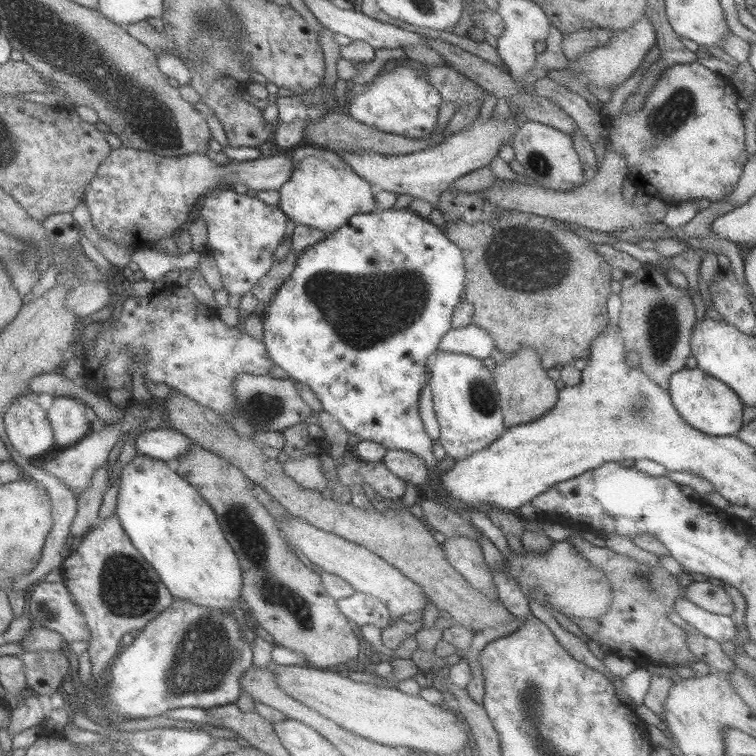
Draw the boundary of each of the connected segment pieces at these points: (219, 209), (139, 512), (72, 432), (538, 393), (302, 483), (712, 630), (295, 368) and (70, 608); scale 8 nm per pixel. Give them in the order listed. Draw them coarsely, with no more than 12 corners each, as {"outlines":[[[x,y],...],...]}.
{"outlines":[[[231,187],[206,195],[208,254],[243,295],[276,262],[288,215]],[[137,454],[115,513],[173,600],[233,614],[238,557],[170,462]],[[56,397],[47,410],[60,449],[91,432],[86,404]],[[533,348],[492,372],[507,428],[540,418],[559,399]],[[321,457],[282,462],[285,475],[306,490],[327,488]],[[687,598],[674,612],[720,643],[737,636],[731,616],[706,612]],[[355,214],[263,312],[276,366],[353,440],[434,472],[426,360],[462,250]],[[63,582],[34,586],[26,613],[66,642],[90,642]]]}

